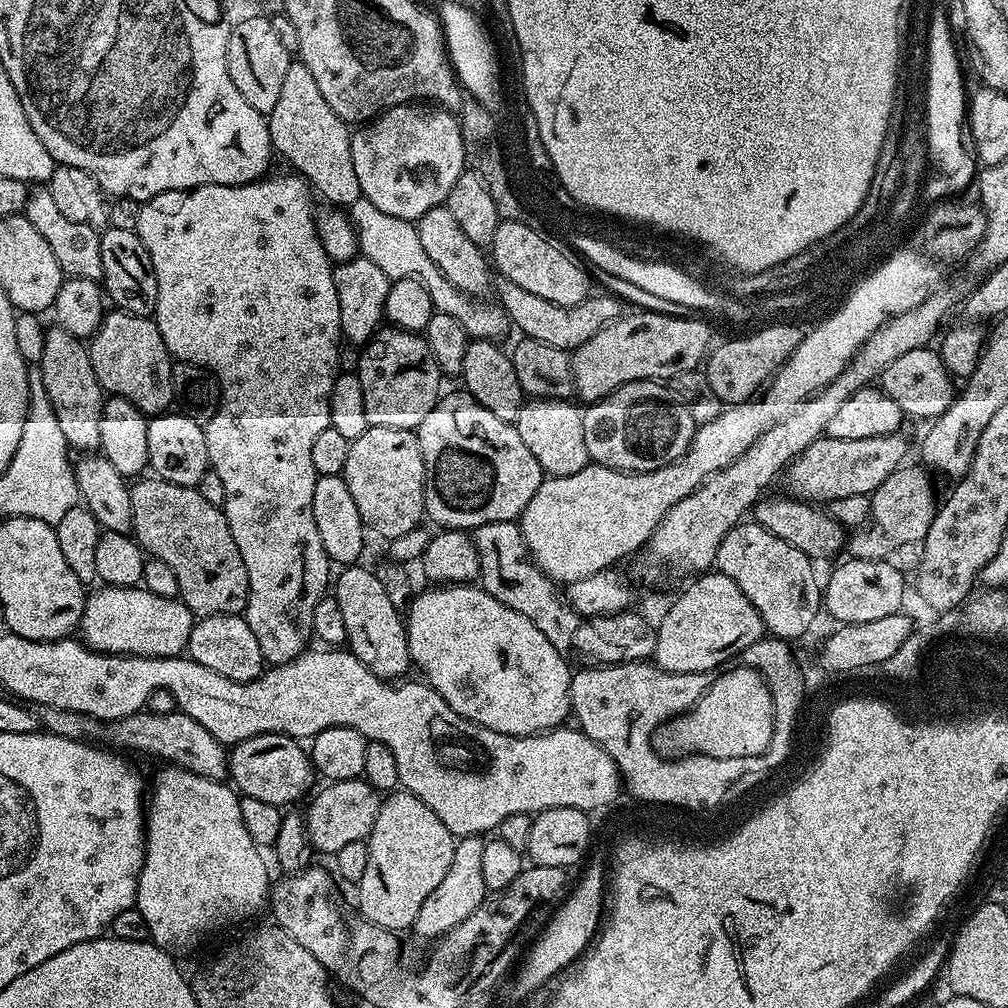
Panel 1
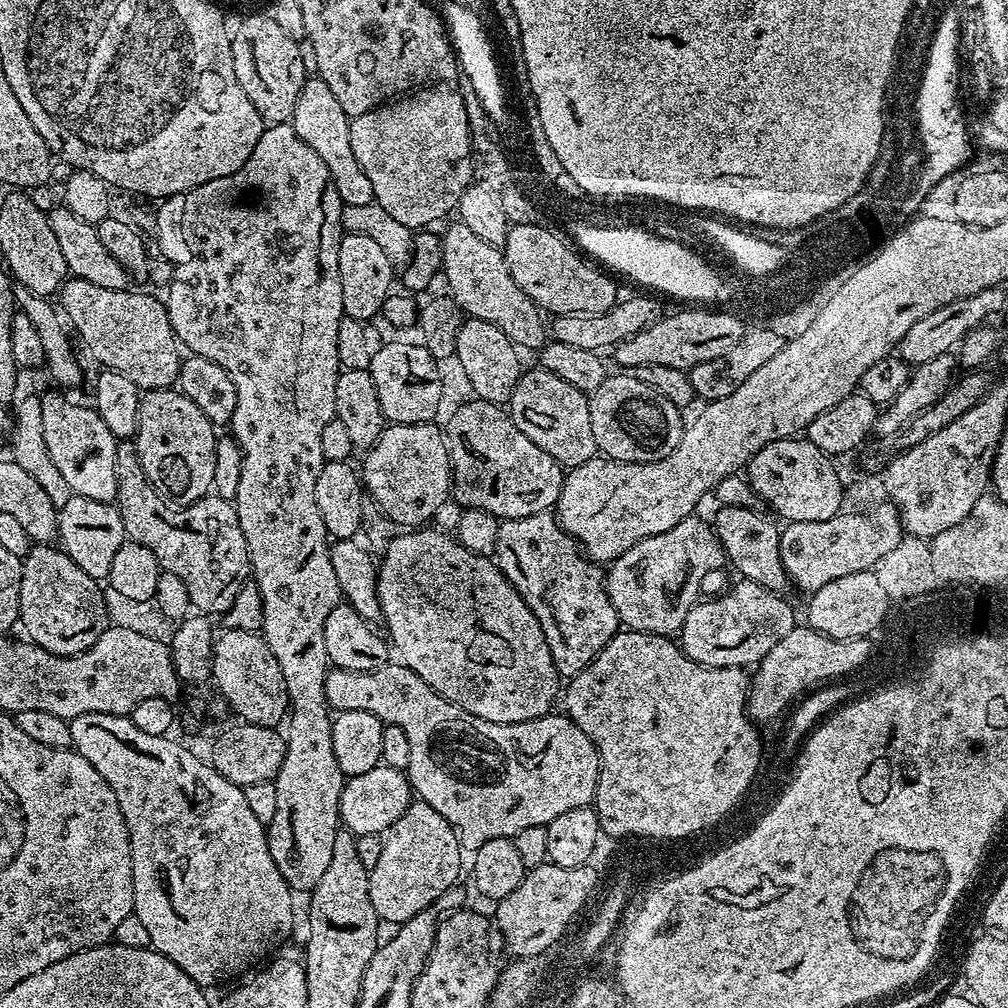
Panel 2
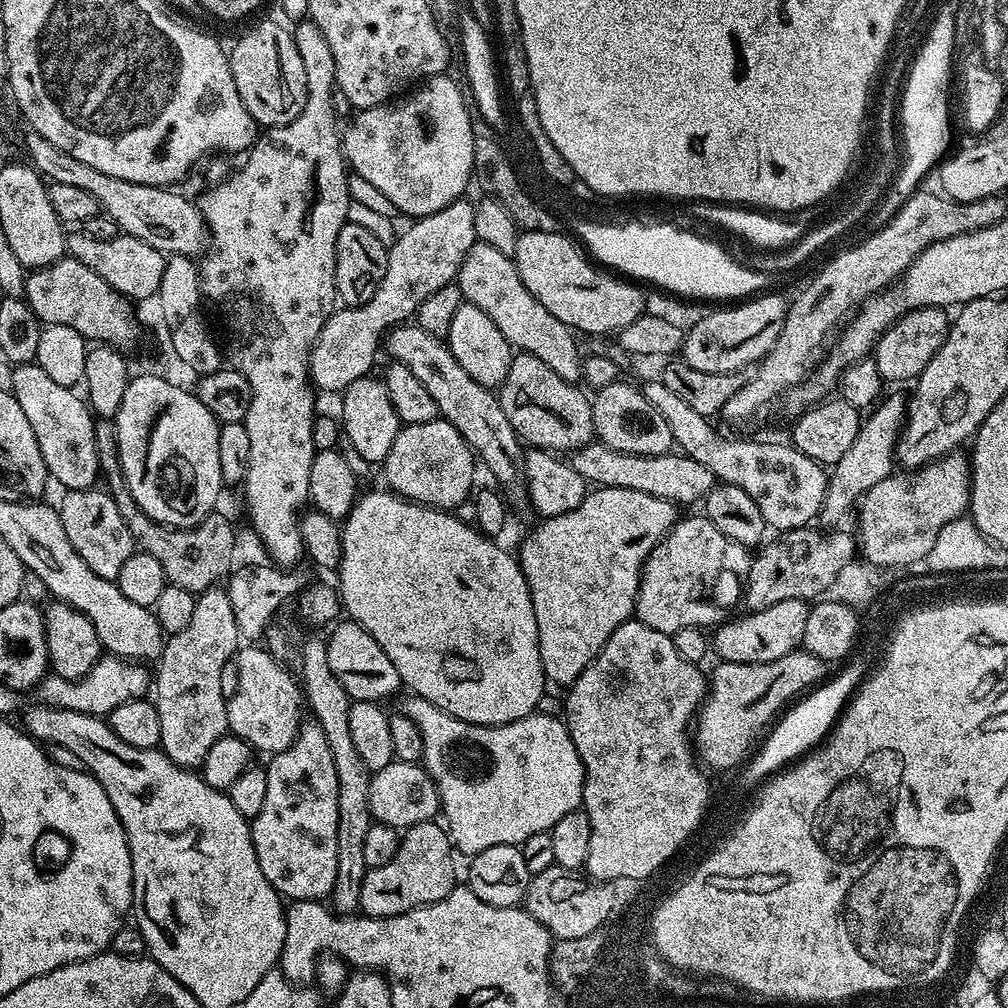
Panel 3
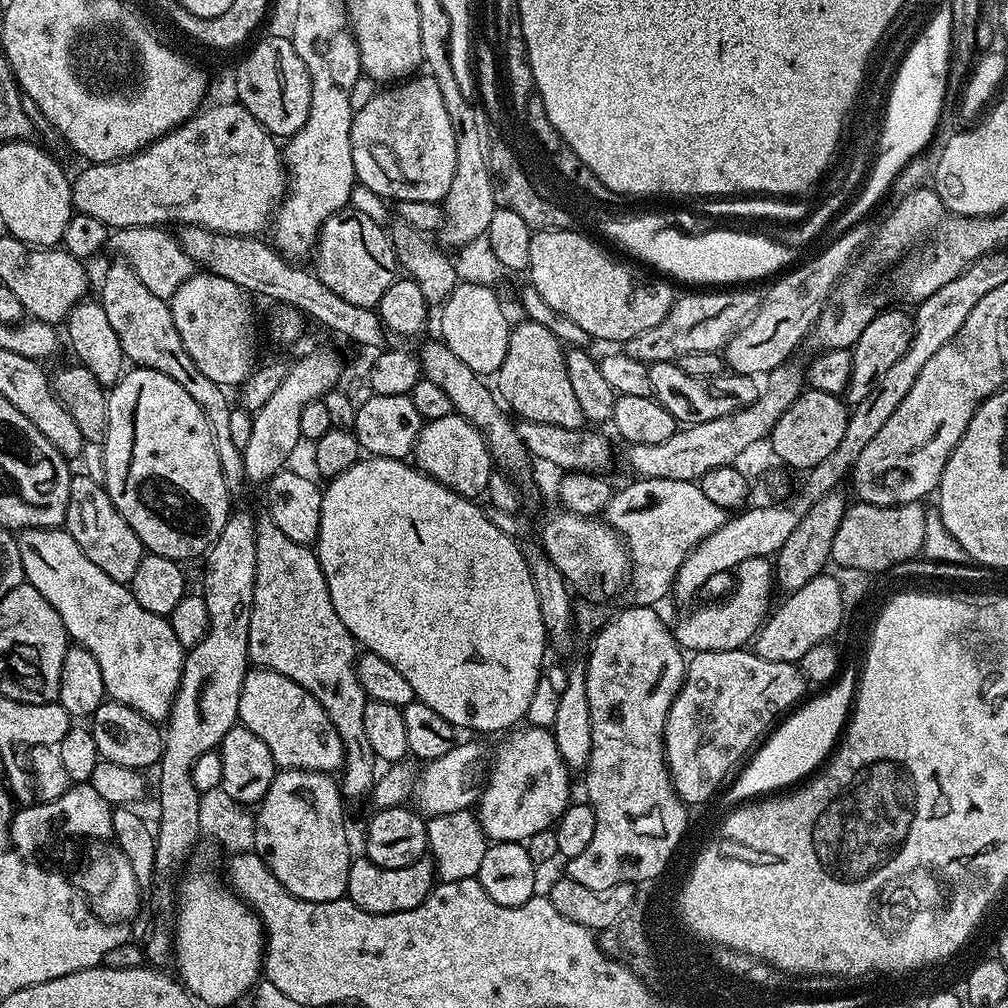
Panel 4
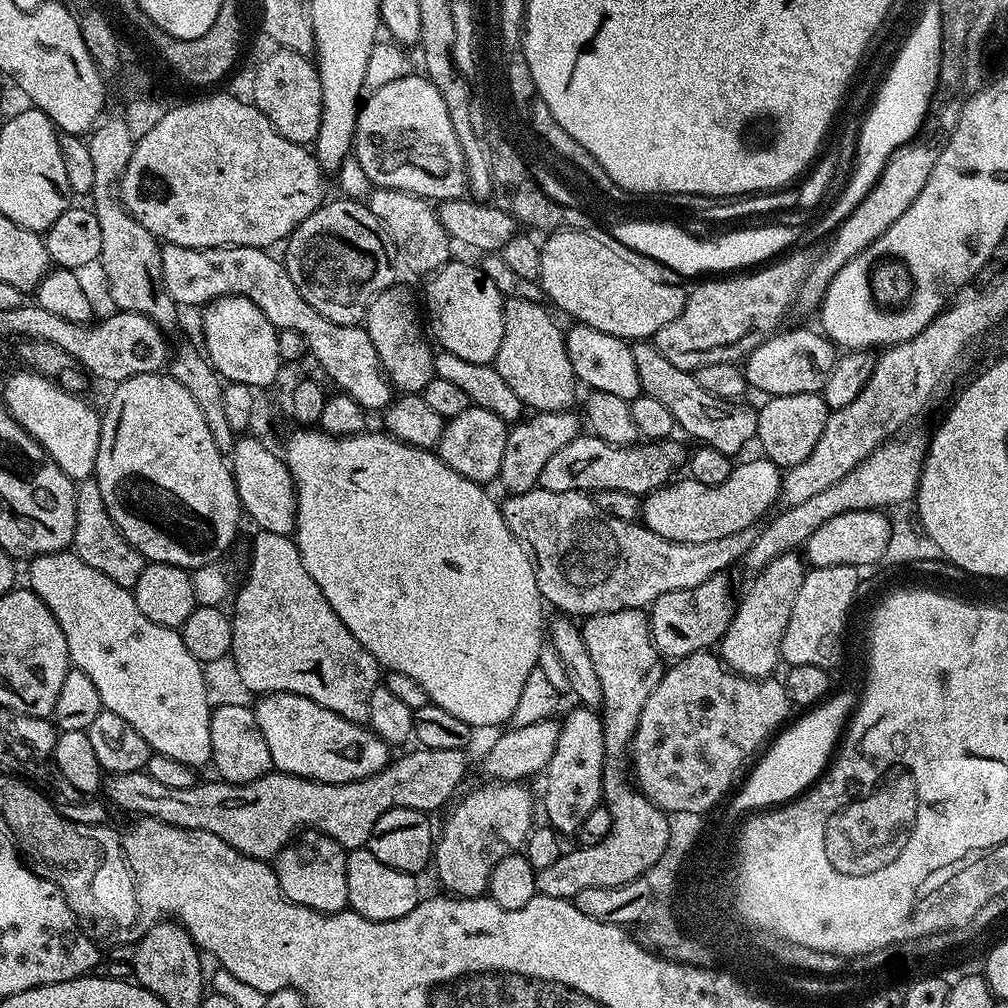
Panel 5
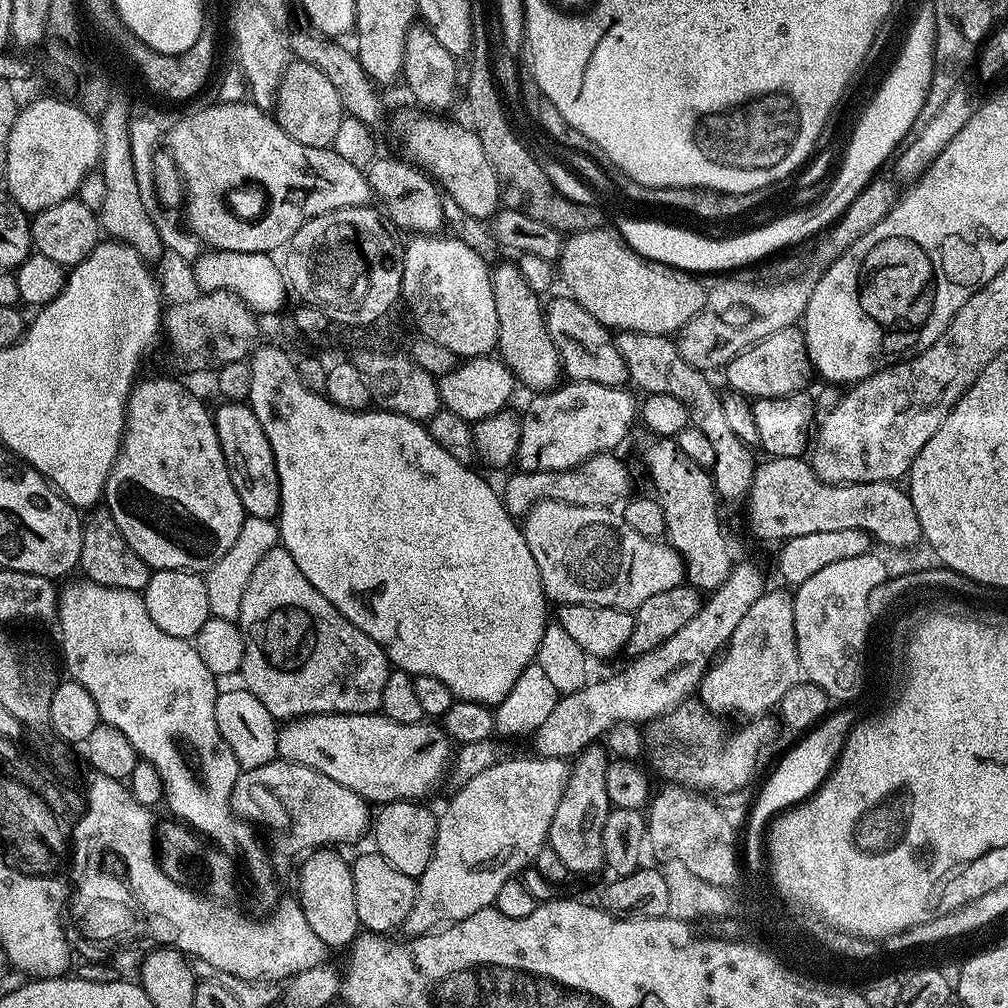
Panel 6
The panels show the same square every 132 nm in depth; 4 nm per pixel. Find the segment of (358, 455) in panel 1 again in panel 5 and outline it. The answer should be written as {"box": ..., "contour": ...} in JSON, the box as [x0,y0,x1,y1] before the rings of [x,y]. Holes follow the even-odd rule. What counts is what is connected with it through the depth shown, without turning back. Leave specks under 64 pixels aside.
{"box":[438,406,509,486],"contour":[[[469,406],[466,410],[462,410],[462,414],[451,417],[445,423],[444,432],[440,436],[438,445],[438,455],[442,463],[450,466],[450,470],[462,474],[462,478],[481,486],[488,486],[491,480],[495,481],[499,477],[502,470],[502,454],[506,454],[508,430],[509,425],[505,424],[502,418],[498,418],[498,414],[494,414],[485,408]]]}

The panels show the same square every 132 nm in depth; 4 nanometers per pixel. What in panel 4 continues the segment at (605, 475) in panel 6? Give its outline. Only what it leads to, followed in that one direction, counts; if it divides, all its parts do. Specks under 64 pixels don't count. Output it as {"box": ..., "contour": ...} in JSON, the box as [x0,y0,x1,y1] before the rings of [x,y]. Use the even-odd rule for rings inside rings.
{"box":[627,362,806,482],"contour":[[[796,362],[778,366],[767,373],[753,404],[738,410],[734,414],[726,414],[726,418],[714,418],[710,422],[690,424],[681,427],[666,442],[657,444],[627,445],[628,464],[640,478],[674,478],[698,482],[702,474],[710,474],[710,470],[718,470],[718,466],[733,465],[735,458],[746,446],[759,439],[771,437],[772,427],[794,406],[801,392],[806,388],[806,372]]]}

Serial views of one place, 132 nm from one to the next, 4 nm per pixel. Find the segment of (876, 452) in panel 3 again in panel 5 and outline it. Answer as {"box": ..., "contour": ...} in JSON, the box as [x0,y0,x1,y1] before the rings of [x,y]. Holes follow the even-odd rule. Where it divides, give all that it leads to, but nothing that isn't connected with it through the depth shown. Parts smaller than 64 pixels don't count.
{"box":[718,551,806,678],"contour":[[[799,551],[783,552],[780,556],[759,569],[752,580],[752,585],[744,592],[744,597],[739,597],[732,613],[732,621],[726,630],[724,639],[718,645],[719,655],[725,665],[733,672],[739,672],[741,676],[753,678],[768,678],[773,675],[776,664],[781,663],[780,643],[786,634],[786,626],[790,622],[790,610],[794,610],[794,598],[798,598],[798,590],[802,590],[802,582],[806,571],[806,560]]]}

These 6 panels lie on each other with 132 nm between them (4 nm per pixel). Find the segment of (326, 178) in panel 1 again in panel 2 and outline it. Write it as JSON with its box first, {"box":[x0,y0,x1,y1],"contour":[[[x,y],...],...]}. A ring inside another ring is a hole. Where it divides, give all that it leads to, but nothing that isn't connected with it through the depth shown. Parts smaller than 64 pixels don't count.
{"box":[290,75,373,206],"contour":[[[309,75],[294,106],[294,114],[290,121],[292,129],[298,134],[298,138],[310,150],[314,150],[314,154],[318,154],[318,158],[322,158],[322,162],[326,164],[326,170],[332,175],[332,184],[340,195],[341,205],[366,206],[373,203],[372,187],[370,178],[366,178],[362,166],[358,166],[354,158],[354,150],[350,150],[349,119],[346,110],[342,110],[342,105],[338,103],[338,98],[334,98],[330,86],[326,86],[326,82],[320,79],[319,75]]]}

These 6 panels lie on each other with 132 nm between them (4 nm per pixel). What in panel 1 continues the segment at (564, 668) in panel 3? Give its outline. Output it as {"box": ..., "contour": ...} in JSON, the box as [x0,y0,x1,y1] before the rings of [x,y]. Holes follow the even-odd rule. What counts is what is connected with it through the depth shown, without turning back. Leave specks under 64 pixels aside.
{"box":[470,520,581,653],"contour":[[[511,520],[490,522],[471,529],[470,535],[480,559],[479,587],[498,598],[498,602],[510,606],[510,610],[518,610],[518,614],[530,618],[530,622],[550,638],[550,646],[562,653],[571,653],[581,617],[562,595],[561,589],[533,562],[519,523]]]}

